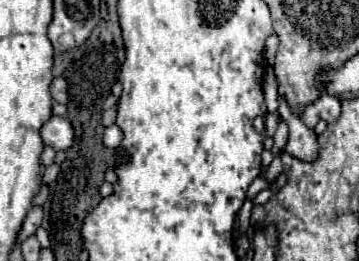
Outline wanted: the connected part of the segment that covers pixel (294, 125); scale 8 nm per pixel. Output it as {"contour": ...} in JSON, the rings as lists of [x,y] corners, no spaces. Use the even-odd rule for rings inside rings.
{"contour":[[[279,95],[279,115],[281,119],[287,121],[289,125],[289,141],[287,141],[287,151],[302,161],[314,161],[319,155],[319,143],[317,135],[307,129],[299,117],[295,117],[285,101],[285,97]]]}

